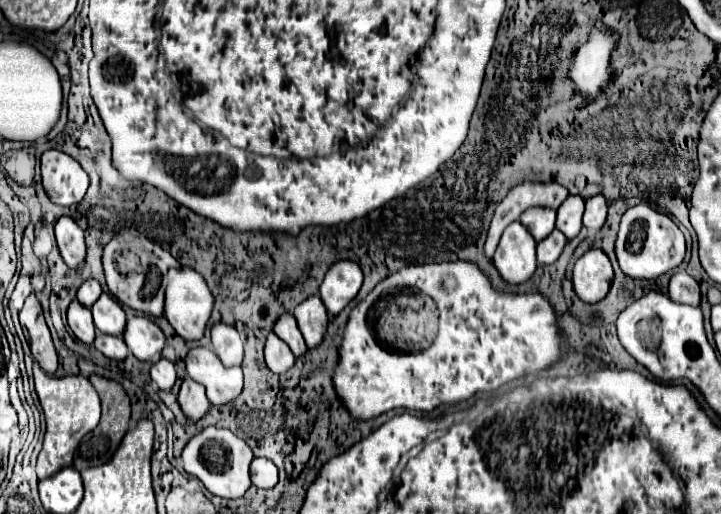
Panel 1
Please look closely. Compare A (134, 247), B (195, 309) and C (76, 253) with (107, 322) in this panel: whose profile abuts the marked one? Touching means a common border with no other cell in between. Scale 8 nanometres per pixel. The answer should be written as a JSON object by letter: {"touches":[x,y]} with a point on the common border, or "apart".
{"A":{"touches":[118,301]},"B":"apart","C":"apart"}

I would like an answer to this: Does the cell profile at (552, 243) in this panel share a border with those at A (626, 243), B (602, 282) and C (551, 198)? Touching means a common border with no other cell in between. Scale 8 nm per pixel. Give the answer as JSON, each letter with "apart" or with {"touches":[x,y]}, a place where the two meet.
{"A":"apart","B":"apart","C":"apart"}

